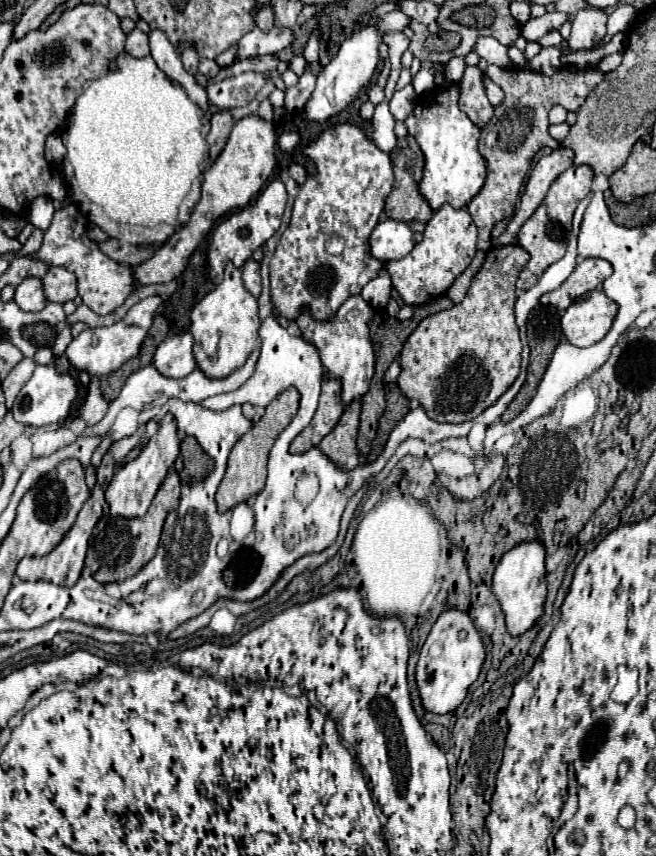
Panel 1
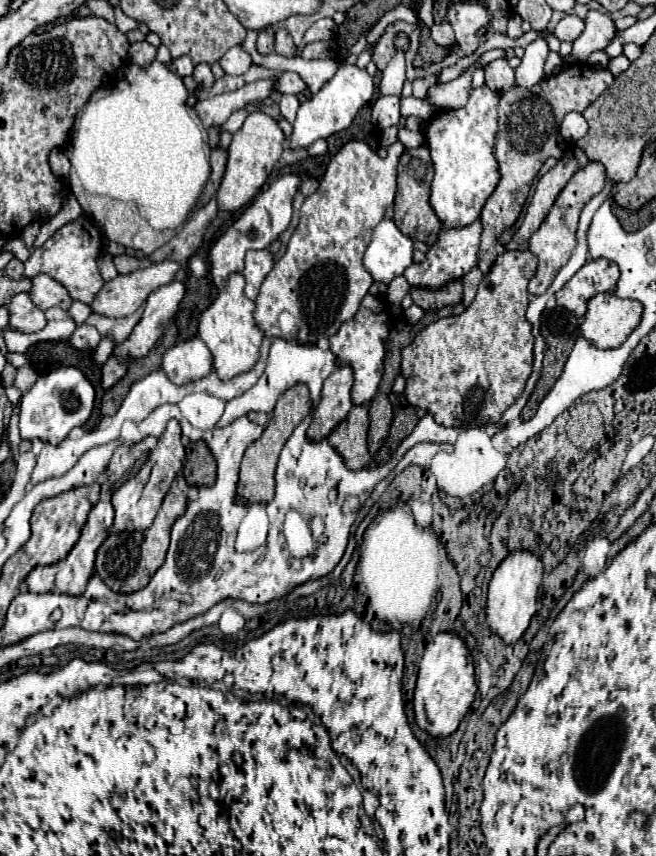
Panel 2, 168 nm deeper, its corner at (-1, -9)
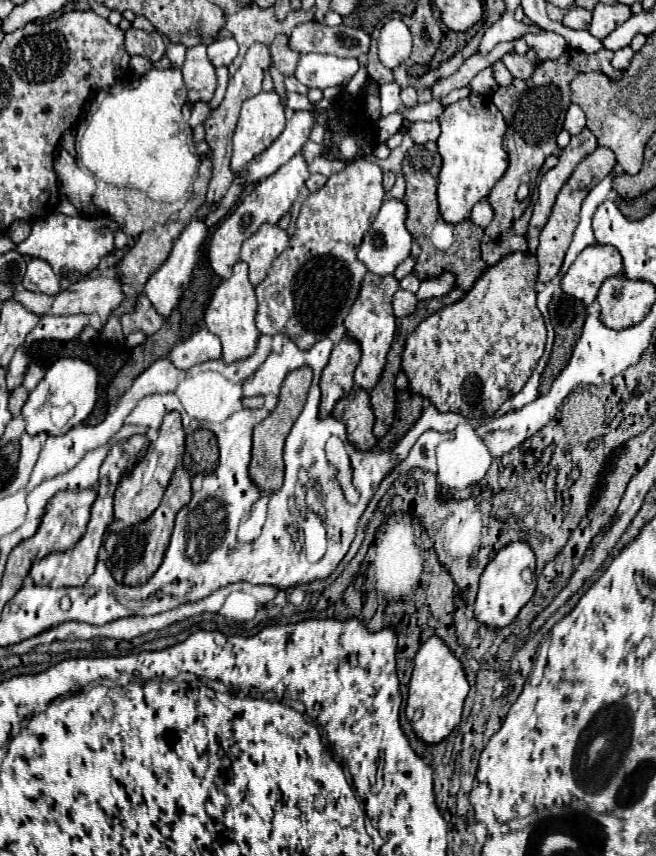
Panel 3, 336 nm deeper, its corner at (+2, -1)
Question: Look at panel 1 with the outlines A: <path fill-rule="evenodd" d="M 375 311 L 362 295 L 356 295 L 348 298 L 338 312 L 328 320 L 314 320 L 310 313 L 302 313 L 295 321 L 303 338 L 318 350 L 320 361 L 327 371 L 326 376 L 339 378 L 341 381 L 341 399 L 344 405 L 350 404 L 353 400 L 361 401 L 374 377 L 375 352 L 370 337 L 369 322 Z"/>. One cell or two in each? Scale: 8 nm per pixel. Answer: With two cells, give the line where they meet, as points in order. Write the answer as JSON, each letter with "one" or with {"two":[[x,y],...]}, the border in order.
{"A":"one"}

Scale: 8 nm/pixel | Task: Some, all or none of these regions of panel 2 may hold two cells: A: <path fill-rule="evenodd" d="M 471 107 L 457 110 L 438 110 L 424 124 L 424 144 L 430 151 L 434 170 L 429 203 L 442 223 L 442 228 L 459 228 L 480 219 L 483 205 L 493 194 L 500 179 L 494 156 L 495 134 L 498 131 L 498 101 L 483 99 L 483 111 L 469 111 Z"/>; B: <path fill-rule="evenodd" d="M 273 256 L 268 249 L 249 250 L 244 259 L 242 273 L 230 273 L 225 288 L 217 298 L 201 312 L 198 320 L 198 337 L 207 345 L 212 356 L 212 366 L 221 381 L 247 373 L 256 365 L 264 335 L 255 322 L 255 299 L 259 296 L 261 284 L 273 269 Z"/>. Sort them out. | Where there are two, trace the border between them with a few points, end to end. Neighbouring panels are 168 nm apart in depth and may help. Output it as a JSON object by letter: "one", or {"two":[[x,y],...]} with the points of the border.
{"A":"one","B":{"two":[[242,273],[245,281],[243,292],[253,302]]}}

